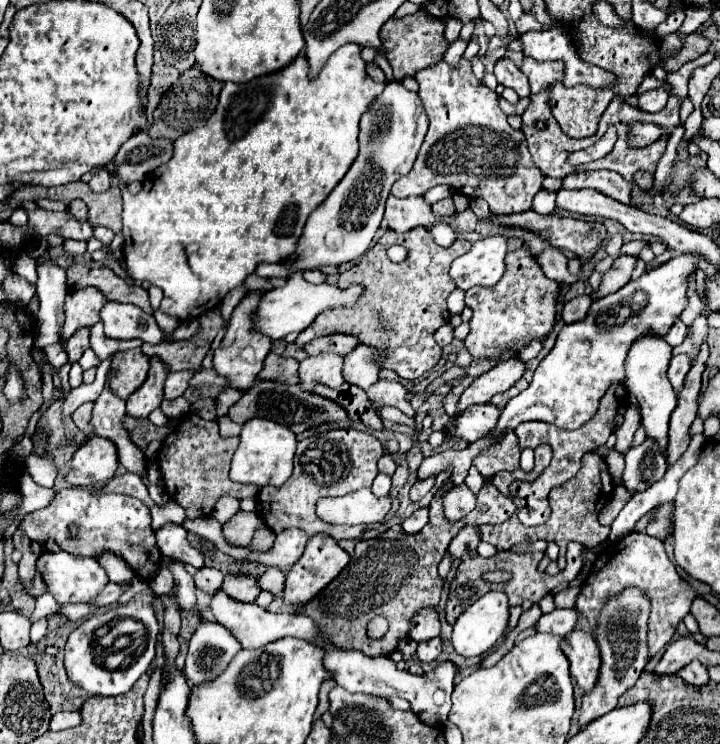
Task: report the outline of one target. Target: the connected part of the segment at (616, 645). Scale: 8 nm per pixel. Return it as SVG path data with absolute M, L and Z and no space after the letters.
M626 588L622 594L608 600L598 616L598 632L596 642L602 654L600 678L594 686L594 692L588 692L582 700L578 724L584 728L592 720L600 718L602 714L614 710L618 706L618 698L638 680L642 670L648 664L648 650L646 650L646 622L650 614L650 602L646 594L638 588Z

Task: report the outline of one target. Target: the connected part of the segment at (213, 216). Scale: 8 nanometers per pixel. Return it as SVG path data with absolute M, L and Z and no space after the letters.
M360 44L342 46L316 78L308 76L308 60L300 54L288 66L258 76L244 86L226 82L208 122L174 142L174 156L154 170L136 196L111 175L111 187L122 188L128 274L164 290L164 314L182 322L194 320L210 306L220 306L222 298L254 272L256 264L282 262L294 252L306 218L356 160L358 120L384 90L384 84L376 84L366 74L360 52Z

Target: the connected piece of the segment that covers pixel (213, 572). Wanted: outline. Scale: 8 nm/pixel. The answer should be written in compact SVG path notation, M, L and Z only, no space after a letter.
M202 566L202 568L198 568L196 574L194 574L196 586L202 588L202 590L206 590L208 594L214 594L214 592L222 586L222 578L224 578L222 570L210 568L210 566Z

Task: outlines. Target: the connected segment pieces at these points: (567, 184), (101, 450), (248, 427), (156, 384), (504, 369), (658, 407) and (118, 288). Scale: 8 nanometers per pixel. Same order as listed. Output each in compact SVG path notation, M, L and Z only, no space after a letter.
M590 170L590 172L572 172L562 180L562 188L594 188L622 204L630 202L630 184L610 170Z
M94 436L78 448L72 458L72 470L66 480L72 486L96 486L110 480L118 468L116 444L108 438Z
M254 418L248 420L242 426L240 434L240 446L234 452L232 458L232 468L230 468L230 478L242 484L256 484L256 486L282 486L290 474L292 474L292 462L296 454L296 436L290 432L290 428L276 424L266 418Z
M150 360L150 372L146 382L126 400L128 416L146 418L162 404L162 384L166 382L168 374L170 372L166 372L166 364L162 364L162 360Z
M514 356L510 360L504 360L504 362L498 362L494 368L490 368L482 376L478 376L468 386L468 390L460 398L458 414L464 412L472 404L484 404L494 394L508 390L518 378L522 378L524 370L526 370L526 362L522 362L518 356Z
M640 336L634 340L628 358L626 358L626 380L624 386L630 396L634 396L642 408L642 426L646 428L646 434L656 438L666 450L668 442L668 420L672 410L676 408L676 392L672 390L672 384L666 376L668 362L672 358L672 346L664 340L664 336Z
M88 260L88 262L74 262L68 268L68 286L70 290L74 288L84 288L84 286L94 286L98 288L108 300L118 300L118 302L130 302L140 306L144 312L154 314L148 292L142 286L134 286L128 280L120 278L110 270L108 266Z

